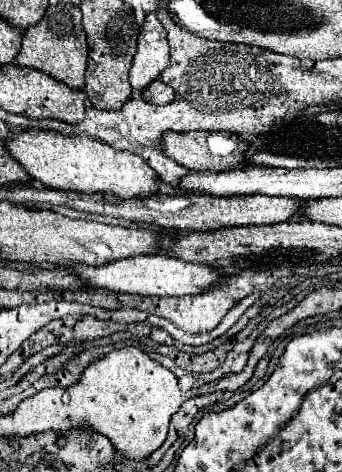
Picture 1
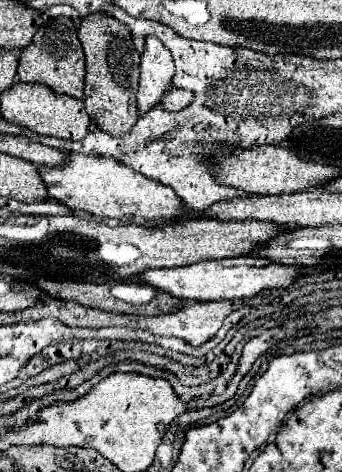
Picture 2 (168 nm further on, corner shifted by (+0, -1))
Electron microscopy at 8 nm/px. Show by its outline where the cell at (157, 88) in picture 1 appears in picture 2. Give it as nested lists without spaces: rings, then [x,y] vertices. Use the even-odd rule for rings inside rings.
[[[170,88],[162,98],[162,106],[168,110],[184,110],[192,104],[192,100],[194,100],[194,94],[190,90]]]

